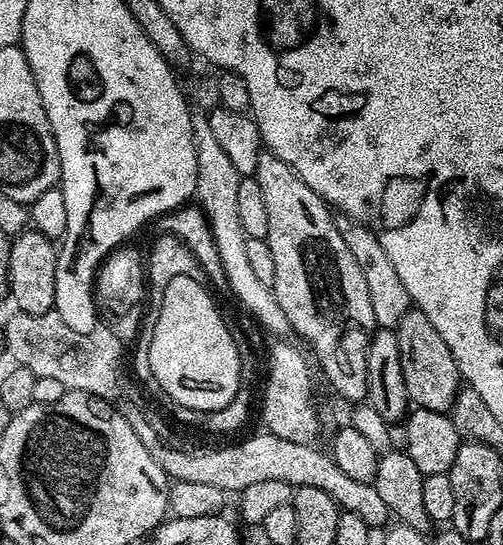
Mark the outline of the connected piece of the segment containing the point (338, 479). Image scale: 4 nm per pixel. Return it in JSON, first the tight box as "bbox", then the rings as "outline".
{"bbox":[127,412,389,529],"outline":[[[130,412],[127,415],[129,425],[137,437],[141,437],[141,445],[149,449],[149,453],[161,465],[168,480],[198,481],[204,485],[217,485],[225,493],[240,493],[249,485],[260,484],[263,481],[287,482],[292,489],[297,487],[324,487],[345,511],[357,513],[372,528],[381,529],[388,526],[389,512],[385,501],[381,501],[381,493],[377,493],[374,482],[362,483],[353,481],[353,477],[345,477],[341,469],[337,469],[330,456],[323,450],[318,451],[311,443],[285,441],[285,437],[277,437],[270,433],[251,435],[232,447],[219,447],[216,451],[178,451],[175,447],[166,447],[159,440],[155,427],[141,412]]]}

